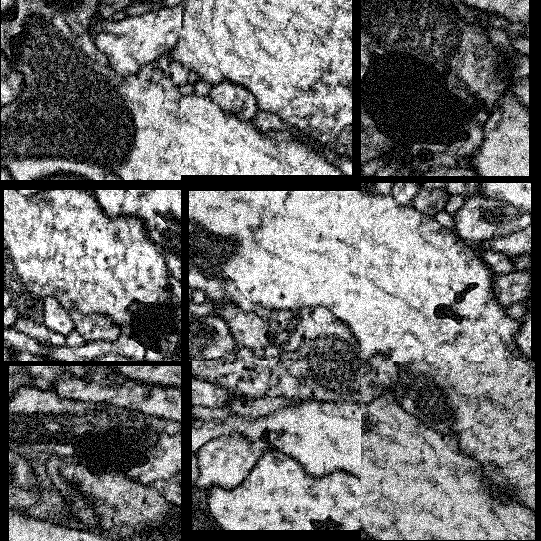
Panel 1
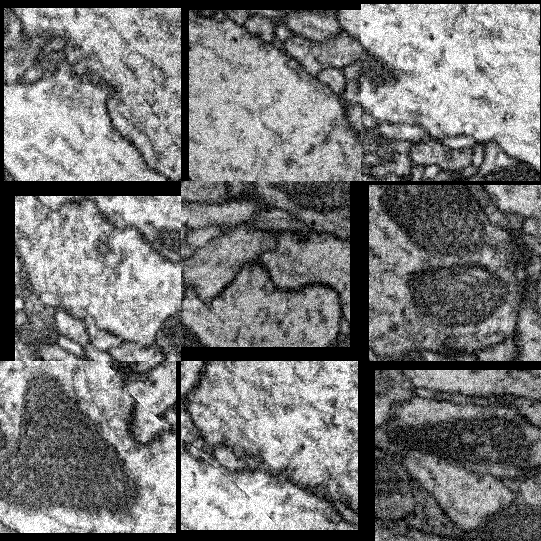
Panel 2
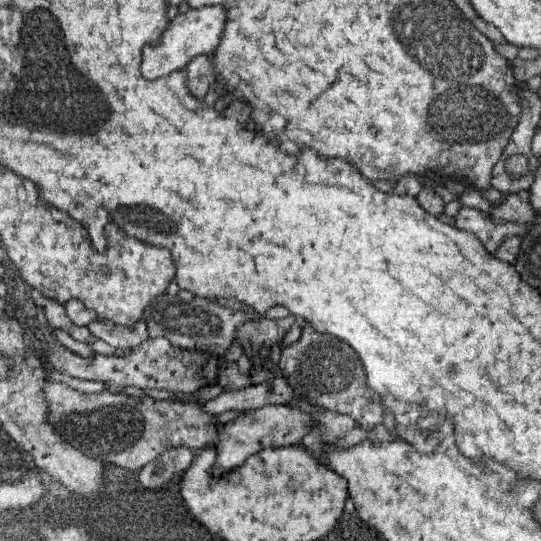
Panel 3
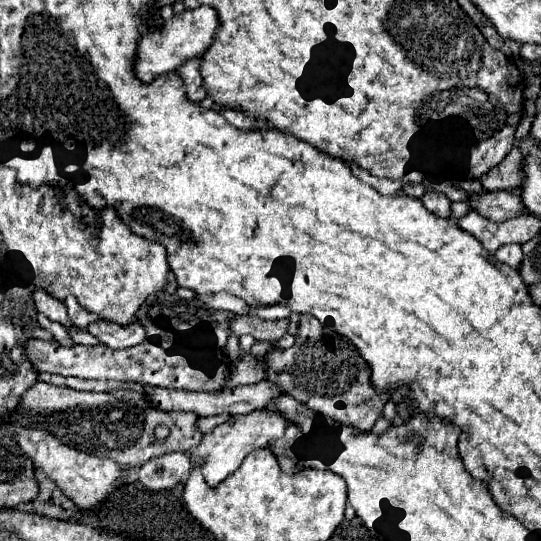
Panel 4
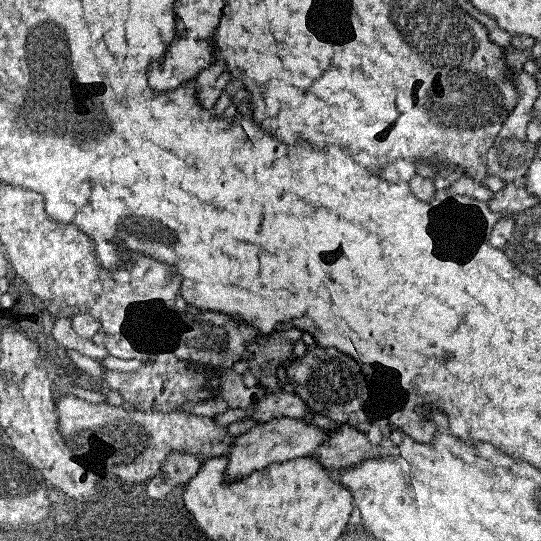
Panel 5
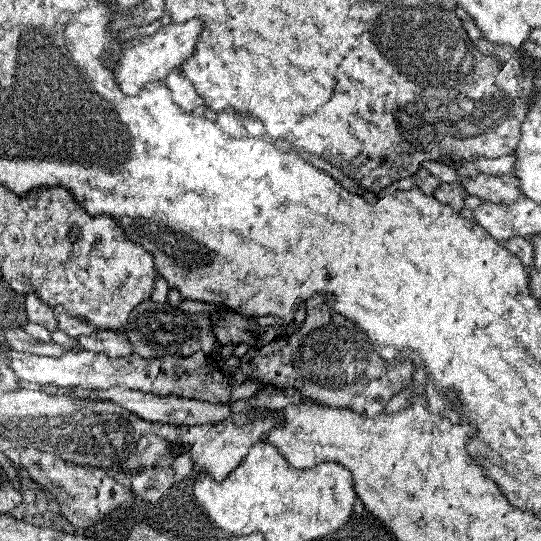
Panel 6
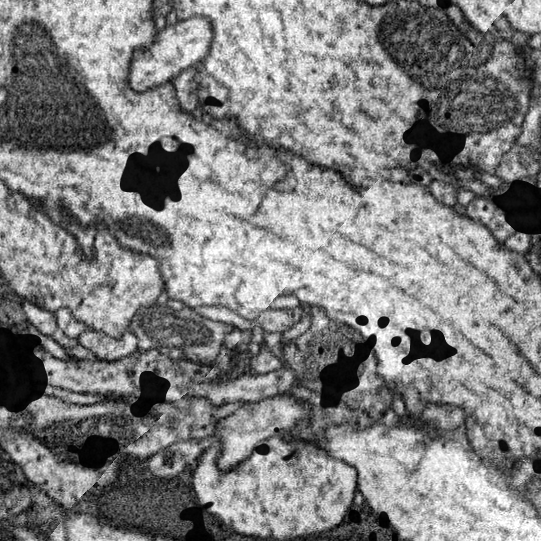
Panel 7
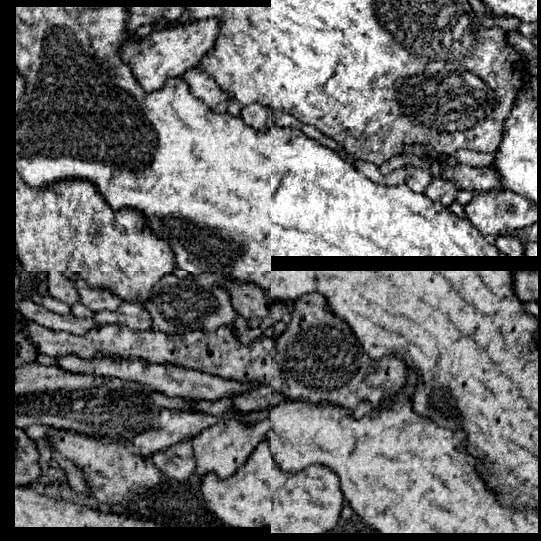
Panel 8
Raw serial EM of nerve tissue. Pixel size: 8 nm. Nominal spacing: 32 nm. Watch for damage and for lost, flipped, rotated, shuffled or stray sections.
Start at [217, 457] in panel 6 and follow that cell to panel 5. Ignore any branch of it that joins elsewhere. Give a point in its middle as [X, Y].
[283, 439]

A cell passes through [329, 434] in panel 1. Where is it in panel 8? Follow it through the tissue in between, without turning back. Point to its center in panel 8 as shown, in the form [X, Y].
[413, 482]

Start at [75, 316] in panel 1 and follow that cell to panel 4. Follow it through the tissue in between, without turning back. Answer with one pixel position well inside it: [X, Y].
[81, 318]

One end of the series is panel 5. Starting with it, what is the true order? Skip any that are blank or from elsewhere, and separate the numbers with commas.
5, 3, 7, 4, 2, 6, 8, 1

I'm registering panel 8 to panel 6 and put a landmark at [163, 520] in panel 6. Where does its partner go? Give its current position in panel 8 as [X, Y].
[170, 516]

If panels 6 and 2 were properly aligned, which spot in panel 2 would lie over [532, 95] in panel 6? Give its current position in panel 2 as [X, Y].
[526, 282]

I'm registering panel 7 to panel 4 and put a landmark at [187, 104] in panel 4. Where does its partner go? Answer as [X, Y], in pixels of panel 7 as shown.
[178, 115]

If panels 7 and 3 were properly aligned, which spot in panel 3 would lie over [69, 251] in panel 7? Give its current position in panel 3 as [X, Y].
[78, 240]

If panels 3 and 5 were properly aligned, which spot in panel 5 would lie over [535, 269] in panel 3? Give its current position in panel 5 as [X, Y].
[529, 256]

